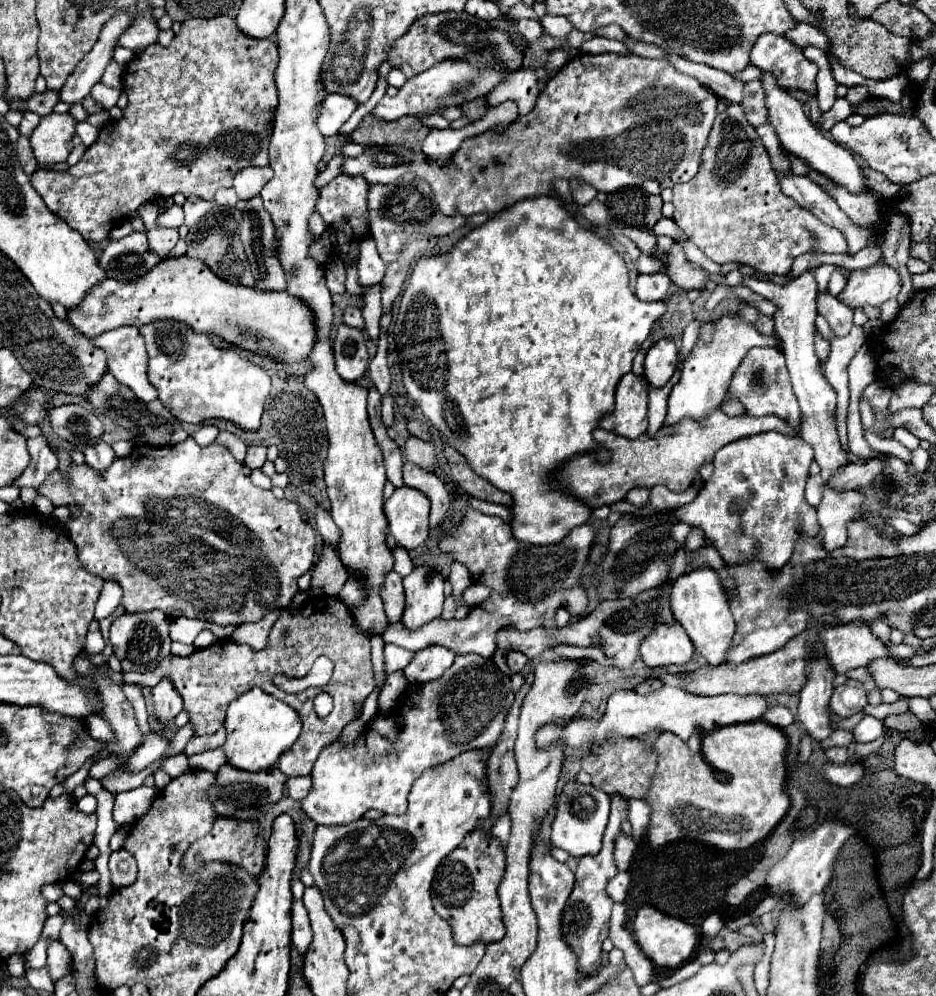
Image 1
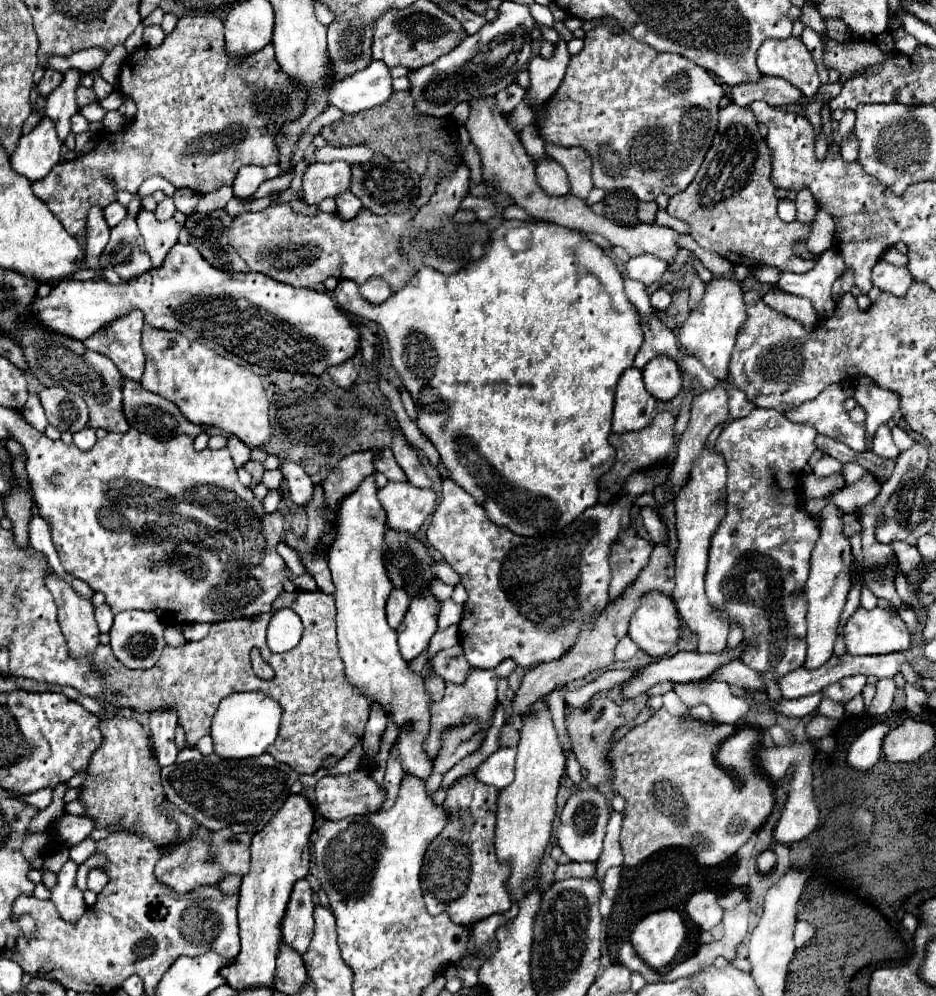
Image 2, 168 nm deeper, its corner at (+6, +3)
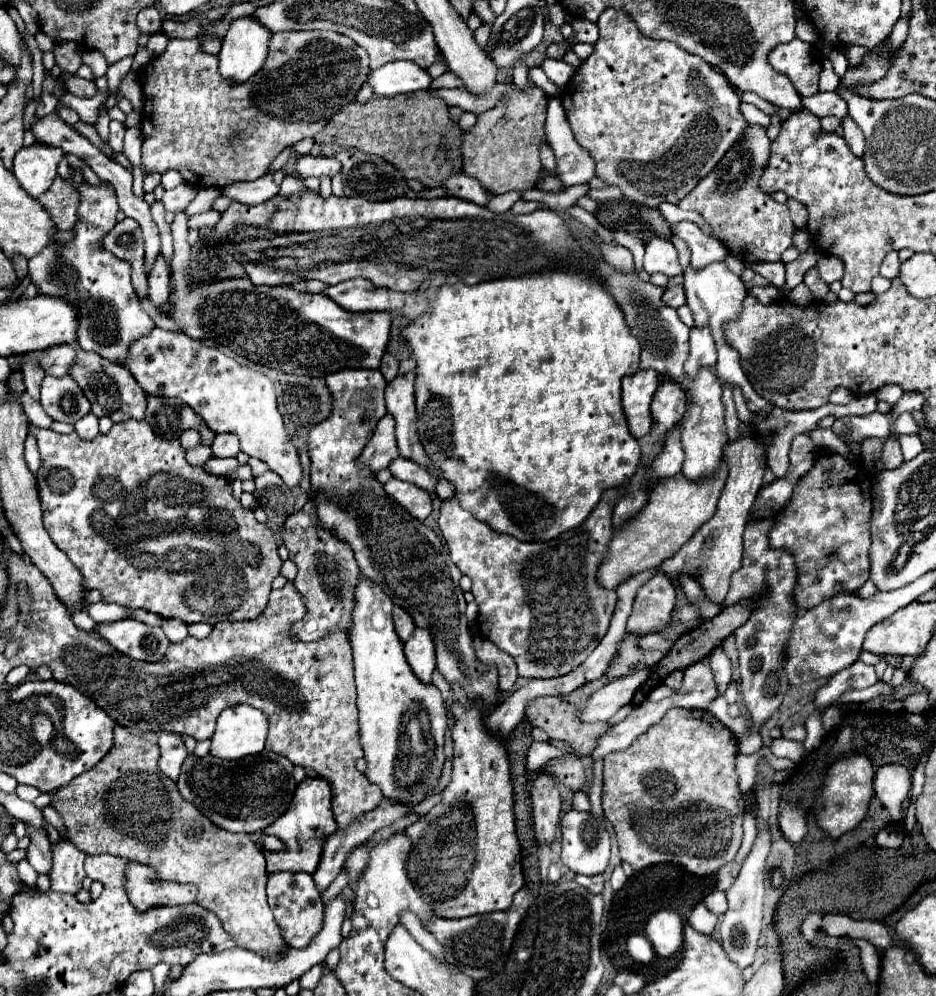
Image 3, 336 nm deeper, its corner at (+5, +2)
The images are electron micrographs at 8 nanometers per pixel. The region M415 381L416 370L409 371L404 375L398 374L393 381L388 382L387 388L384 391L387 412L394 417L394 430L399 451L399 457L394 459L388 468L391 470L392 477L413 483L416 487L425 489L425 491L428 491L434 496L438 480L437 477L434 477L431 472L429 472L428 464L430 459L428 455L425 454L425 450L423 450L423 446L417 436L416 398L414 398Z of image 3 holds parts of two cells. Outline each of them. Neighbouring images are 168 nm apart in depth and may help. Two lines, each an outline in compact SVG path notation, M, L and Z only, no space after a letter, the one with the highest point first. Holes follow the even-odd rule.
M416 370L398 374L388 382L384 400L388 414L394 417L399 456L426 467L430 459L417 436L415 381Z
M399 456L389 464L388 468L391 470L392 477L413 483L416 487L425 489L433 496L435 495L438 480L429 472L428 466L422 467L411 459Z

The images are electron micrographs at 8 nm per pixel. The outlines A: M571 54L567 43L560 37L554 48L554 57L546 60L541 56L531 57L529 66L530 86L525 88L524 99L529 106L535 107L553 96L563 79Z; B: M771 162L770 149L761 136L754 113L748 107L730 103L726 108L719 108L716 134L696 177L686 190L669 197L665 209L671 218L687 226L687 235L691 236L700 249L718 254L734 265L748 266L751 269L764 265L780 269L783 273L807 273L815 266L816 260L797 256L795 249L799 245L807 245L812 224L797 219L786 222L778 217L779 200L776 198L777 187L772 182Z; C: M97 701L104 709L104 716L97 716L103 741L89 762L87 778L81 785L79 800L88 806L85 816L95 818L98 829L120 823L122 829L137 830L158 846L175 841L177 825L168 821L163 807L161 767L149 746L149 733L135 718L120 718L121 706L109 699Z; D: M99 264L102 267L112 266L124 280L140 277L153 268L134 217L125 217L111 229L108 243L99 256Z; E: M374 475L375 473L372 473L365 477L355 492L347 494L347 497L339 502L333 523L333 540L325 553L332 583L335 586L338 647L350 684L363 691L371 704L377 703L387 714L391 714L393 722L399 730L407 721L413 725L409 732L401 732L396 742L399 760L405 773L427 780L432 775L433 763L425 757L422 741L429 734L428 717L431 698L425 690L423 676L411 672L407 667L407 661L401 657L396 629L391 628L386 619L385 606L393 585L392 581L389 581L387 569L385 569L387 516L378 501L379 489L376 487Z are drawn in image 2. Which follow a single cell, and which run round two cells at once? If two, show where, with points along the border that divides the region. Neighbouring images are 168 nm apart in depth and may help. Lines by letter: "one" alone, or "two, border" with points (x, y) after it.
A: one
B: one
C: one
D: one
E: one

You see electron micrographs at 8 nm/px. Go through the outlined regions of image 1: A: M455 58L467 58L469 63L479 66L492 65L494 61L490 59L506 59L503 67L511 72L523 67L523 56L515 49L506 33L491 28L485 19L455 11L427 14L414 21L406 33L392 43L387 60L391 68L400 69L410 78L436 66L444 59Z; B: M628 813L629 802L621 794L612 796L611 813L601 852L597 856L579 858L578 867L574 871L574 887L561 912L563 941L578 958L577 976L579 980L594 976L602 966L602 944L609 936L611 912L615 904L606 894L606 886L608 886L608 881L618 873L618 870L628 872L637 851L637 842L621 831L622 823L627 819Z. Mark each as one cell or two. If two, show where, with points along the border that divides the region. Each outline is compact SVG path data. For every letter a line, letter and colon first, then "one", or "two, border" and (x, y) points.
A: one
B: two, border (620, 830), (613, 841), (612, 851), (613, 860), (618, 869)

